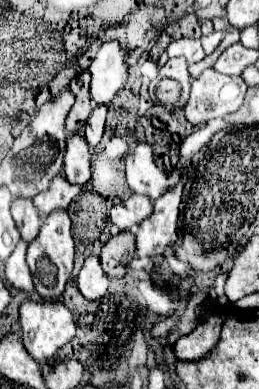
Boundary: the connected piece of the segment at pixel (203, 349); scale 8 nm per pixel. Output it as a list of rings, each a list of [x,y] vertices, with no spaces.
[[[210,317],[208,321],[202,321],[198,323],[198,327],[188,333],[188,335],[182,335],[172,351],[176,355],[178,361],[196,361],[200,357],[206,357],[216,341],[220,341],[220,327],[222,327],[222,319],[220,317]]]

